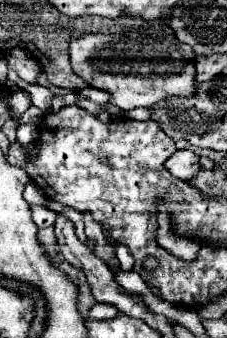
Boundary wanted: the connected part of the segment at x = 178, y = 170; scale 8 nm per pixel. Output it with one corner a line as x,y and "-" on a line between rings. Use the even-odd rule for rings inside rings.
177,150
167,162
165,168
179,180
191,180
201,166
197,164
197,154
191,150

